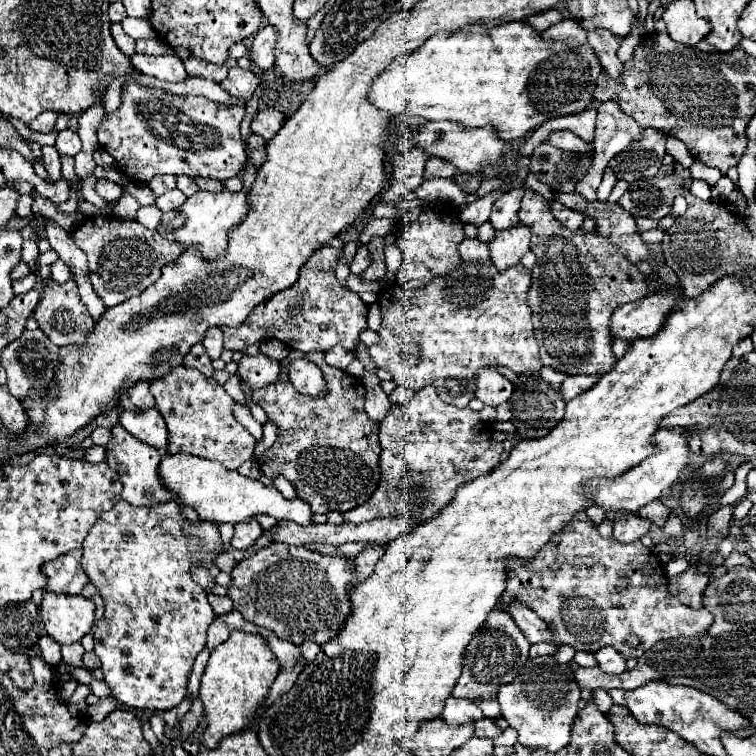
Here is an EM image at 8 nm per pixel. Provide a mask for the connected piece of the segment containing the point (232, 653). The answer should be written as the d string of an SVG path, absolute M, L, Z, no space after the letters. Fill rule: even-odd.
M232 631L228 641L220 643L206 665L200 685L200 697L204 701L204 711L208 715L208 727L200 741L208 749L216 749L218 743L252 723L256 707L264 701L268 689L280 673L280 661L268 649L268 641L258 633Z

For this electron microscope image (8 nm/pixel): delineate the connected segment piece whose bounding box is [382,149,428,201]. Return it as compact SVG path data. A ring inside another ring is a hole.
M412 149L410 153L396 155L392 157L394 165L394 175L392 175L392 185L390 189L382 195L386 201L396 201L408 191L416 191L424 183L424 167L426 167L428 155L424 151Z

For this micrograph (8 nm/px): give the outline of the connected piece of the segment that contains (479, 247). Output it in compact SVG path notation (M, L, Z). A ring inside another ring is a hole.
M464 239L458 247L458 253L462 257L462 261L466 263L474 263L474 261L480 261L480 263L486 263L490 259L488 255L488 245L482 243L480 239Z

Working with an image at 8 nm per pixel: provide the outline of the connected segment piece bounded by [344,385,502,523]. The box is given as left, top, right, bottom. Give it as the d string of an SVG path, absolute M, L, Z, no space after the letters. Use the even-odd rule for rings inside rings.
M428 385L414 393L414 397L404 405L392 405L386 419L380 425L380 483L376 493L364 505L344 513L344 521L348 523L364 523L378 517L398 517L408 515L418 523L424 523L436 517L456 495L456 489L472 479L488 475L498 463L502 453L502 443L492 443L492 429L482 423L480 415L468 407L458 409L450 403L444 403L436 391L436 387Z

